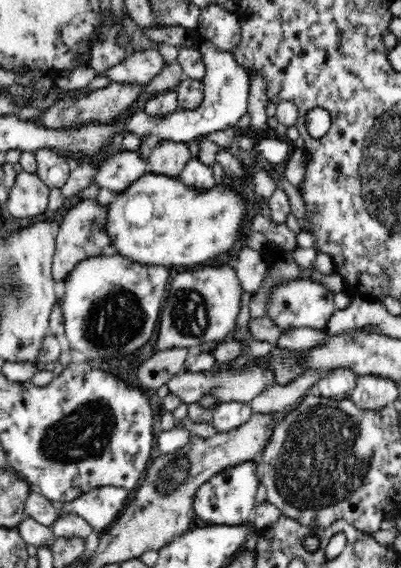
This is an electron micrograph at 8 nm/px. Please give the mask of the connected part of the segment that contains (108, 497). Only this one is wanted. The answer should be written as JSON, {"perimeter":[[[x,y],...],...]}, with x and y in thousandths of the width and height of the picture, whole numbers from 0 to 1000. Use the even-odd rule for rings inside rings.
{"perimeter":[[[262,856],[170,884],[140,887],[145,912],[192,905],[252,938],[299,910],[322,886],[322,864],[307,857]]]}

